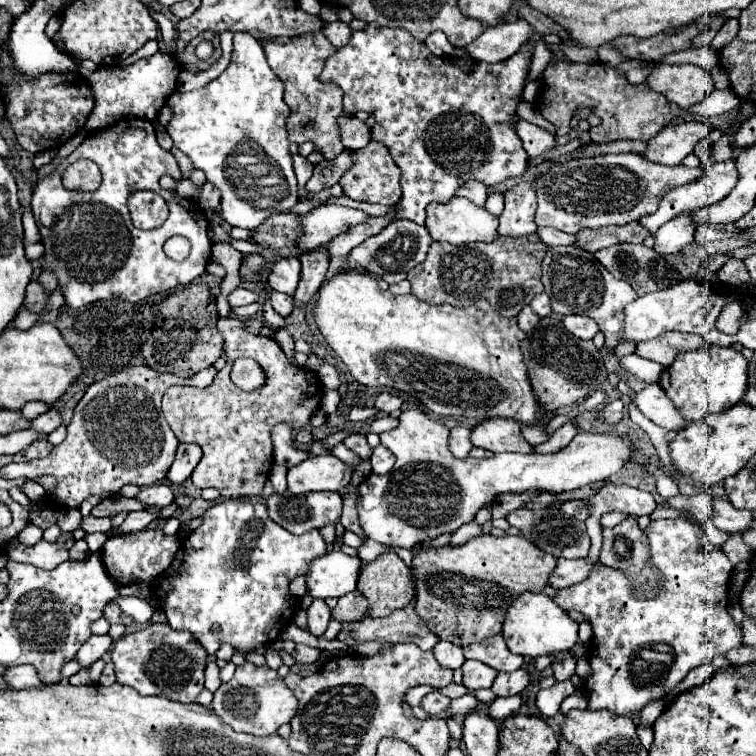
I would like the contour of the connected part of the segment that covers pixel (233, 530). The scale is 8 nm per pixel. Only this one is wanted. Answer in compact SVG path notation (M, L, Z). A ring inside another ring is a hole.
M222 499L220 503L206 509L202 515L202 525L182 541L180 553L168 567L168 573L160 573L160 577L156 577L154 597L158 599L170 627L176 631L190 631L194 639L204 645L208 655L214 655L224 643L250 653L256 647L272 645L292 623L294 613L298 611L298 599L290 595L290 581L298 575L304 575L308 561L312 557L324 555L326 551L326 543L318 529L312 529L304 535L294 535L268 517L268 507L264 507L264 503ZM212 623L218 623L220 629L204 629L212 627Z

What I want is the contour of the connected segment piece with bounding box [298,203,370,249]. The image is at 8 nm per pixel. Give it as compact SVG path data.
M326 203L316 207L316 211L304 215L304 237L298 245L308 245L312 249L328 243L332 237L346 233L354 225L366 223L370 219L368 213L360 209L350 209L334 203Z

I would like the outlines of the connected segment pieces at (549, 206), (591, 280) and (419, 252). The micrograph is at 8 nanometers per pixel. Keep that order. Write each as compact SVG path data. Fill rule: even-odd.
M638 153L580 157L554 165L548 173L534 179L538 209L536 225L554 227L564 233L578 233L580 229L596 229L606 225L624 225L636 217L654 213L660 199L682 185L688 185L704 175L704 167L664 167L660 163L644 161Z
M568 245L568 247L548 247L542 259L542 283L546 287L548 297L552 299L554 313L560 315L576 313L592 317L606 337L606 347L614 353L614 347L618 345L616 337L620 337L620 325L624 323L624 305L638 297L630 289L628 281L614 279L592 253L576 245Z
M398 219L398 221L392 221L390 225L386 225L378 235L372 235L362 245L354 247L348 253L348 257L344 259L342 269L366 271L366 273L372 273L376 277L382 277L384 273L390 273L390 271L408 273L412 267L416 267L418 263L424 261L430 243L432 243L432 237L430 237L426 227L416 225L410 219Z

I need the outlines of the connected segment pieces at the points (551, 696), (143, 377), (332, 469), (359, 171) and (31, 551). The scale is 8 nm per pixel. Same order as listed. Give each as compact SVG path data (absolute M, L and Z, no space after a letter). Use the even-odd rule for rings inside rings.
M572 681L554 683L550 689L540 689L536 695L536 707L544 717L554 717L560 711L560 703L574 693Z
M148 365L140 367L126 367L124 371L112 373L88 387L84 397L74 409L74 415L78 415L78 423L68 425L66 439L54 447L54 451L44 459L32 459L32 477L44 477L50 475L56 479L56 487L46 491L50 499L54 499L54 505L62 505L64 509L80 507L82 501L86 501L90 495L98 497L114 497L120 493L120 489L128 483L134 483L138 487L152 485L156 481L162 481L174 461L174 453L178 447L178 439L172 433L170 425L162 417L160 401L170 385L194 385L194 387L206 387L212 383L216 375L214 367L202 369L190 377L178 377L170 373L158 373L156 369L150 369Z
M308 455L302 463L288 469L288 491L294 495L310 491L340 491L352 479L352 469L334 455Z
M370 141L364 149L352 151L354 165L340 177L340 185L344 195L352 201L364 203L382 203L382 205L398 205L402 197L400 187L401 170L392 161L388 149L380 141Z
M62 533L54 543L46 541L46 539L40 539L36 545L32 547L24 547L24 545L18 545L16 549L12 549L8 553L8 557L12 561L22 561L22 563L32 563L32 565L38 565L42 569L54 569L56 565L60 565L60 561L68 559L68 549L64 547L62 541L68 541L72 539L72 533Z

